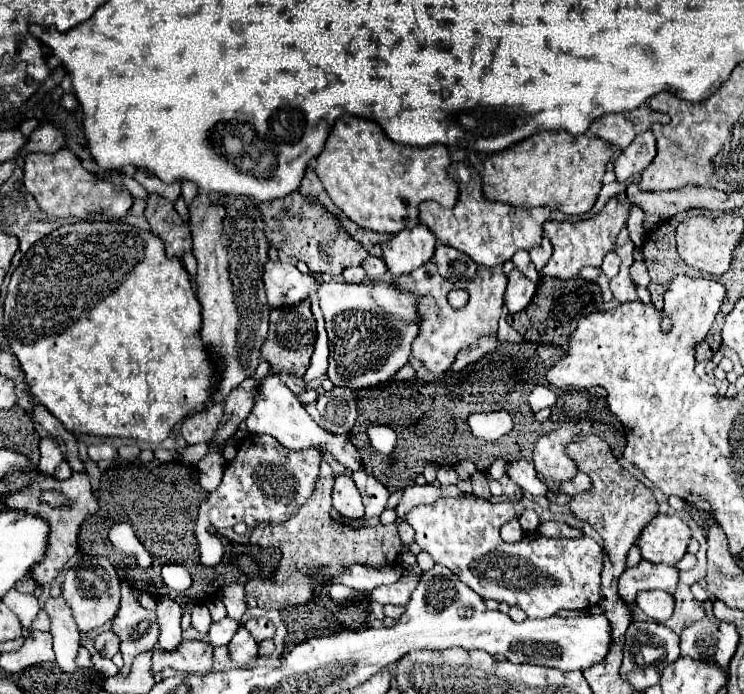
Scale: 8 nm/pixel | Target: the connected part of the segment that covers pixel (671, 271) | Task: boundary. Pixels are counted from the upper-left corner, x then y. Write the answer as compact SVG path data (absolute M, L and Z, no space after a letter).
M686 212L678 213L670 220L662 222L662 228L650 232L646 238L646 244L642 246L644 264L650 272L650 288L648 290L652 294L652 304L656 306L656 310L662 310L666 286L670 284L676 274L699 277L699 272L693 271L691 266L684 263L676 249L676 238L674 238L676 227L685 218Z

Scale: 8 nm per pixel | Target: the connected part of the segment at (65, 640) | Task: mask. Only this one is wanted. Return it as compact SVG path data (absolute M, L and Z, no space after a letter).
M62 596L58 598L48 598L44 604L44 610L50 616L52 622L52 636L54 636L54 652L56 652L56 662L58 666L72 674L78 670L76 666L76 654L80 648L80 632L78 626L72 618L72 610L64 602Z

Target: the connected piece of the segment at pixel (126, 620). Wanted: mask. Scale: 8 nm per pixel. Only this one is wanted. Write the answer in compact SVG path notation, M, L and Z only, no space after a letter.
M122 584L122 600L116 618L112 620L112 630L120 636L120 652L124 656L121 675L128 675L132 660L146 650L152 650L158 642L160 628L156 624L156 612L140 606L136 590Z

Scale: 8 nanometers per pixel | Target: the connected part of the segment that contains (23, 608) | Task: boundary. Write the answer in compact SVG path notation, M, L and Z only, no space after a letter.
M16 588L8 590L8 592L2 596L2 602L20 618L20 622L22 622L24 628L30 628L32 620L34 620L36 614L40 612L38 600L36 600L36 598L30 598L30 594L18 592Z

